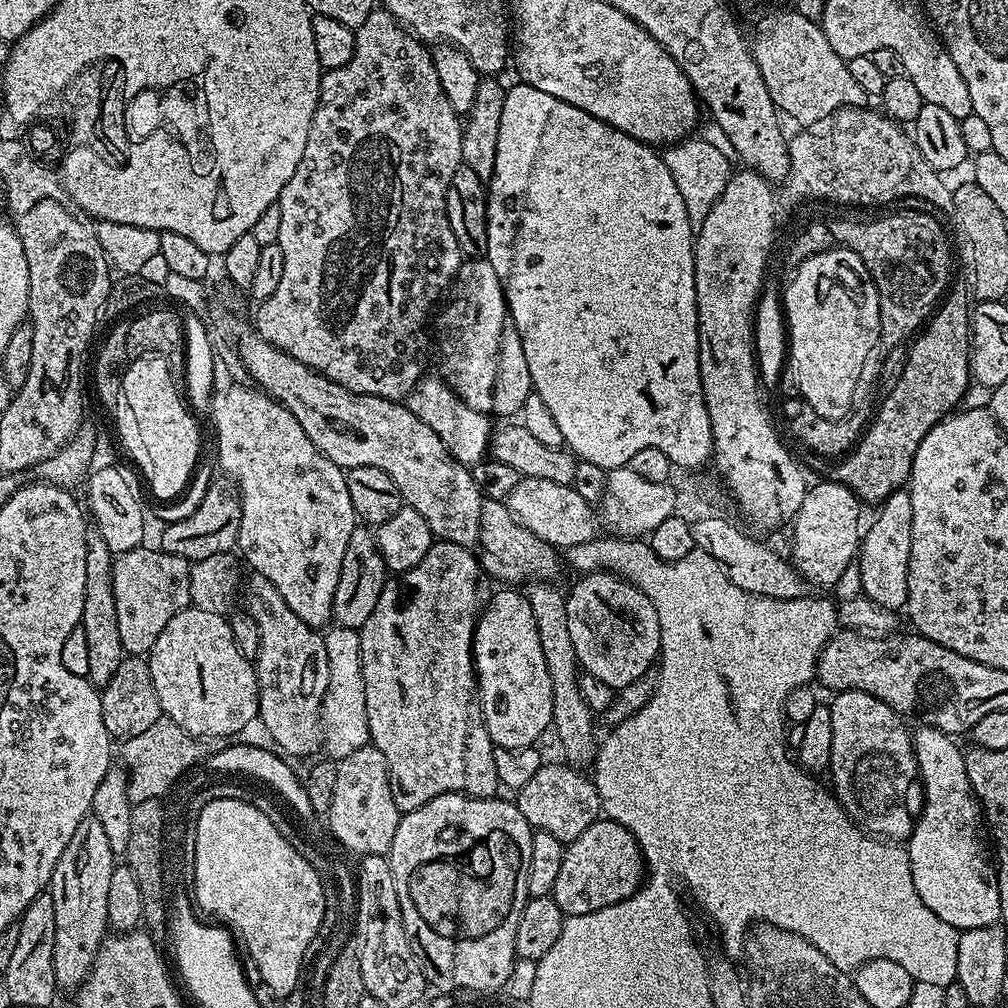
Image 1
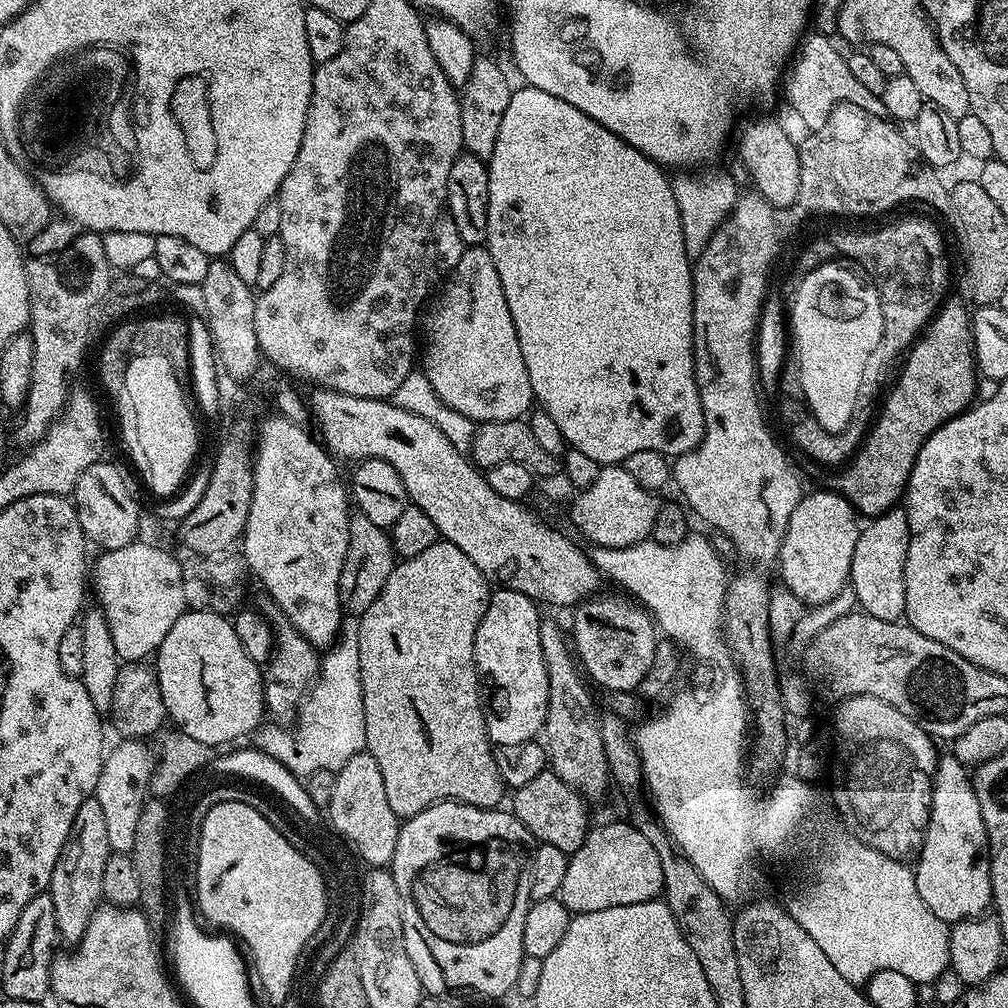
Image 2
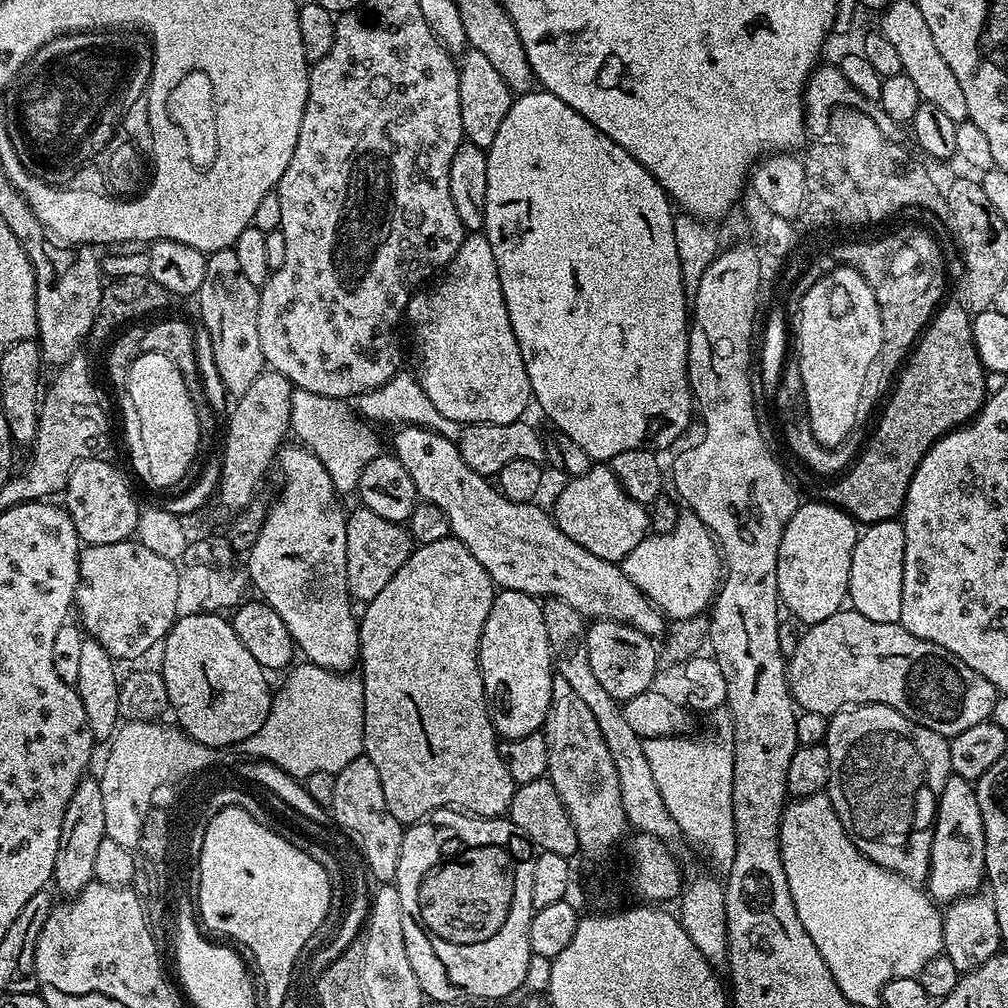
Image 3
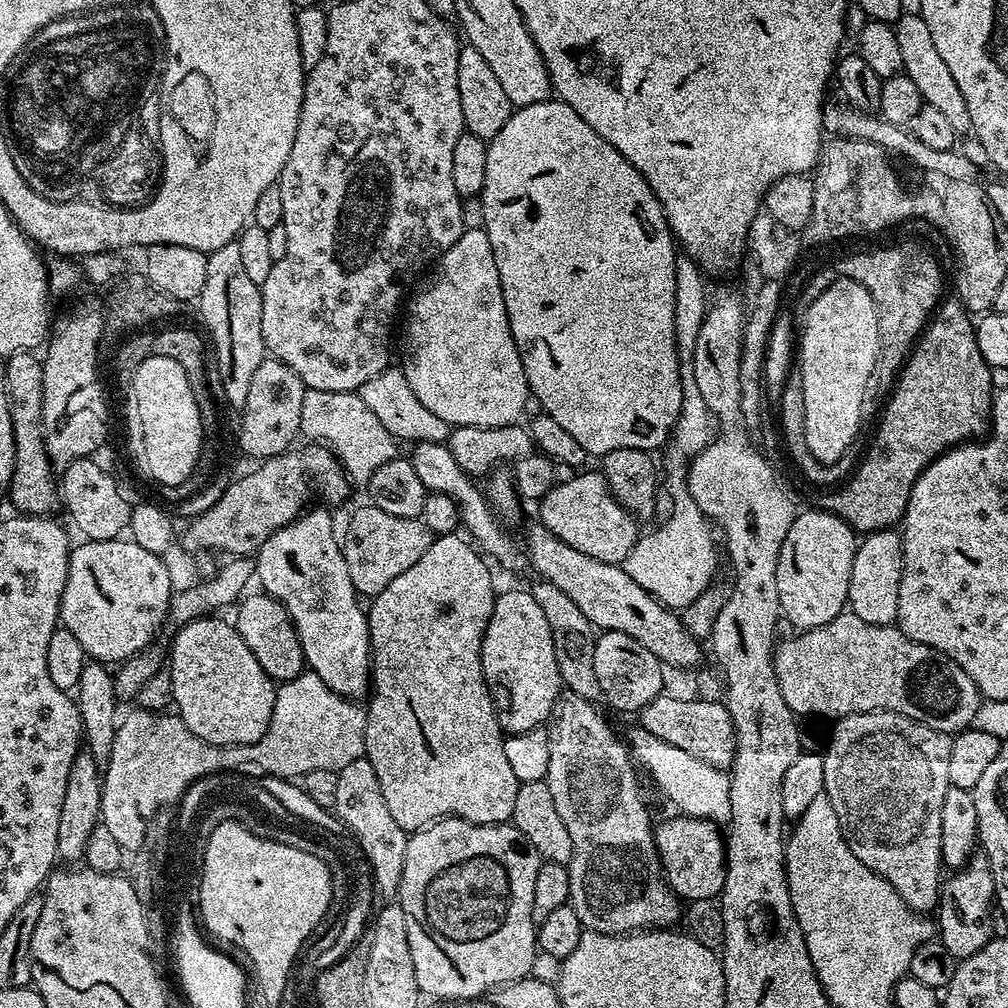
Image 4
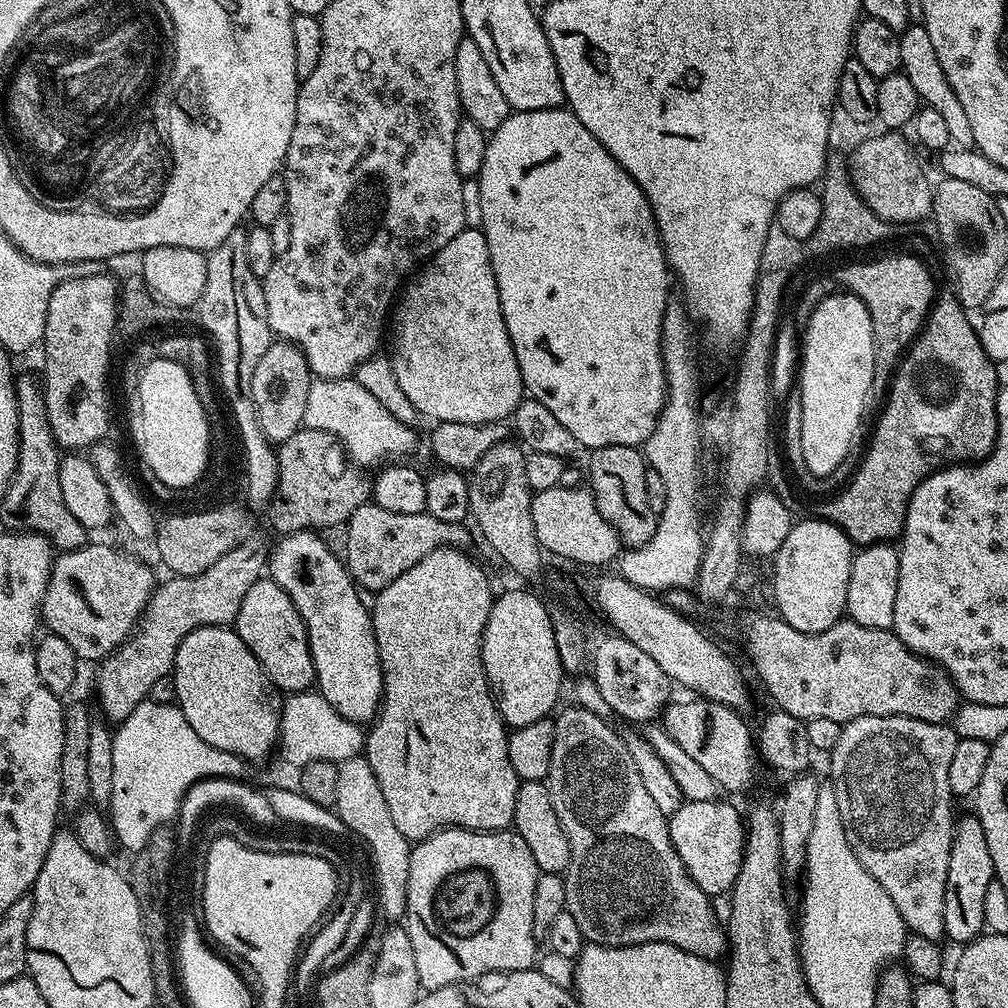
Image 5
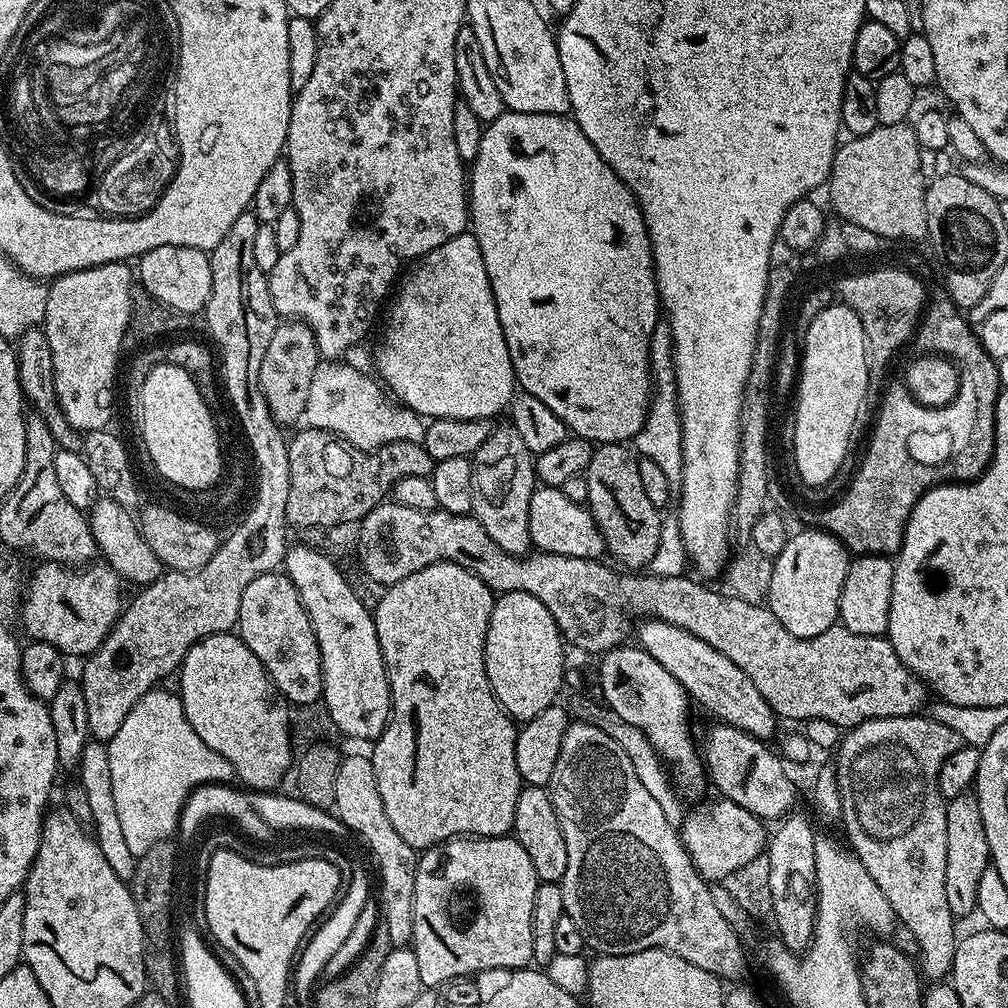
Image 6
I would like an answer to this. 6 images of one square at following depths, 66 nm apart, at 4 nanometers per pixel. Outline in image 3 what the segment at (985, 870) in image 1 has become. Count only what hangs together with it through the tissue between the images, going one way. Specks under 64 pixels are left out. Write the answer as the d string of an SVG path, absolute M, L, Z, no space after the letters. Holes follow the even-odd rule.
M951 775L940 795L936 807L936 822L932 825L930 866L926 881L928 895L940 906L947 906L963 896L971 896L985 883L985 858L982 810L978 810L978 798L973 781Z

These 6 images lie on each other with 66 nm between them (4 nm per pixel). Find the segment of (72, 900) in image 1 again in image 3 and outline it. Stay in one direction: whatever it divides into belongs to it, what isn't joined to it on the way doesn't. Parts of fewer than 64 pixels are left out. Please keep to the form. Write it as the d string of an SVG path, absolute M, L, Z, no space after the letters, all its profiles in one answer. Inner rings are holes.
M85 778L78 782L74 794L70 798L70 806L66 806L66 818L62 820L62 838L58 846L58 858L54 862L52 880L55 891L75 894L93 883L94 858L97 857L98 846L106 837L106 813L102 786L99 779Z

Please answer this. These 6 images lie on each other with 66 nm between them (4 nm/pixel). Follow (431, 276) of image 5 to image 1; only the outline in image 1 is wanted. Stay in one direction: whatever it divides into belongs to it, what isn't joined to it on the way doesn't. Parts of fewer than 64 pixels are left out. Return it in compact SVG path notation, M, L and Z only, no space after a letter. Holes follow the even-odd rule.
M486 258L465 259L456 271L447 300L448 305L439 309L439 375L451 386L454 394L466 402L466 406L493 417L515 417L533 392L532 379L530 366L526 366L526 354L522 354L518 330L508 314L502 282L498 282L498 274L494 274L494 266L490 266Z

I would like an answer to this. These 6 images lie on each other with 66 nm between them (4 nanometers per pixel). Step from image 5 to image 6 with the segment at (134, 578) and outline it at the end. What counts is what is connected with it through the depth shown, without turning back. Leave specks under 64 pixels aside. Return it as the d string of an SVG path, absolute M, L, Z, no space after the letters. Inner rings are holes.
M44 562L39 566L41 568L33 574L32 581L29 584L27 581L23 589L22 599L18 605L18 624L24 627L28 638L50 642L50 646L63 652L65 657L91 656L93 652L100 649L102 642L110 634L126 603L125 597L120 597L120 584L122 585L120 573L103 562L93 563L83 570L73 570L60 562Z

